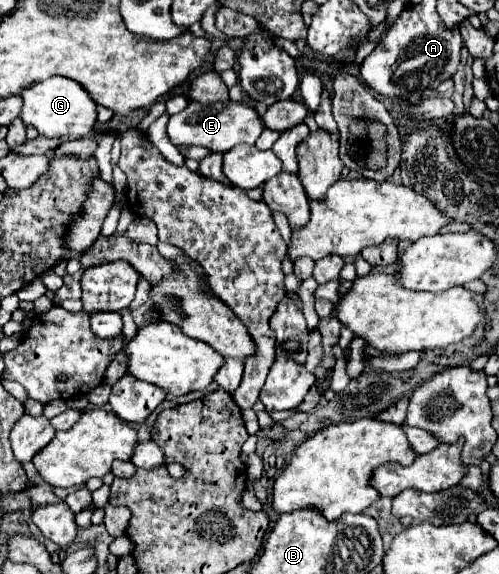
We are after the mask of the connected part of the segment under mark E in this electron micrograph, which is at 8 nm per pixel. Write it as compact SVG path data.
M190 101L182 113L172 115L168 121L168 137L176 147L200 145L214 153L226 153L228 149L232 149L234 145L240 145L240 143L254 145L256 139L260 137L262 129L264 129L264 125L262 125L258 113L254 111L254 107L248 103L236 103L236 101L226 101L226 103L220 101L214 105Z

